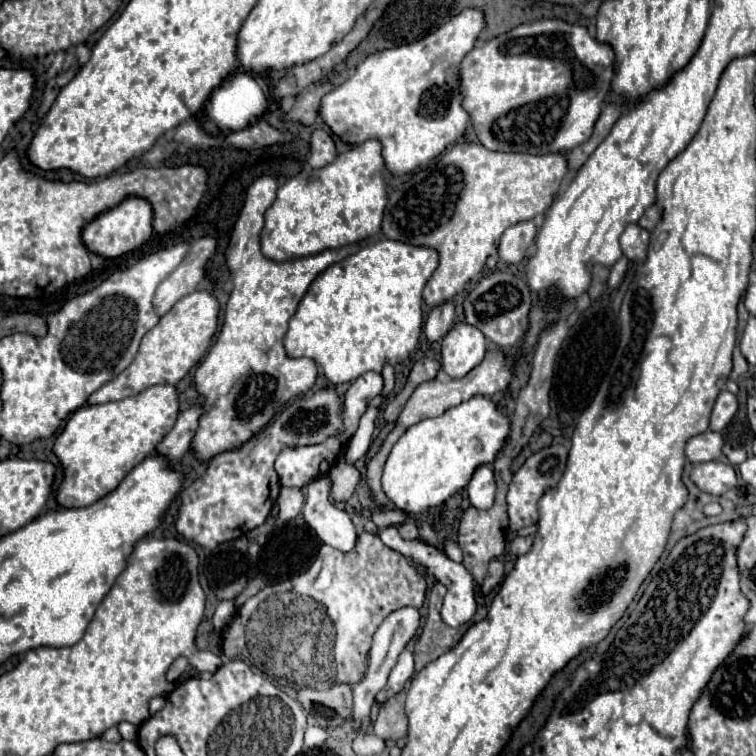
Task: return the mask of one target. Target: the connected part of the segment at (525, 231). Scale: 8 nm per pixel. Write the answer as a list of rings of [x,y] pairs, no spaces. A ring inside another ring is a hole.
[[[522,221],[522,223],[508,227],[502,233],[500,245],[498,245],[500,261],[518,265],[524,259],[524,253],[528,249],[528,245],[532,243],[534,235],[536,235],[536,227],[532,221]]]

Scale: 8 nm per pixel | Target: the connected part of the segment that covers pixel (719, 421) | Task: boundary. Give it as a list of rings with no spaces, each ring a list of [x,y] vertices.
[[[722,391],[716,399],[716,405],[714,405],[714,411],[712,411],[712,419],[710,419],[710,429],[712,431],[722,431],[730,421],[732,417],[736,415],[738,411],[738,401],[736,397],[730,393],[730,391]]]

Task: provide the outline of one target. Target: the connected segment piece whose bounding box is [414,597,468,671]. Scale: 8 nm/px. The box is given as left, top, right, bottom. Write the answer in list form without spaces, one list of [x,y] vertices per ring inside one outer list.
[[[428,597],[428,601],[430,601],[430,607],[428,607],[426,625],[422,629],[422,635],[414,643],[416,671],[420,671],[426,663],[438,659],[452,645],[456,645],[460,641],[462,633],[468,629],[468,625],[452,629],[446,623],[442,623],[442,619],[440,619],[440,605],[442,605],[442,601],[436,601],[436,599],[430,599],[430,597]]]

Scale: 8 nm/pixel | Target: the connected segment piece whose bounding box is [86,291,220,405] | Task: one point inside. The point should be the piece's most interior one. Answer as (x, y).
(168, 351)

